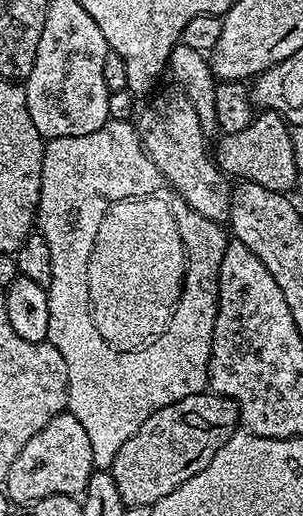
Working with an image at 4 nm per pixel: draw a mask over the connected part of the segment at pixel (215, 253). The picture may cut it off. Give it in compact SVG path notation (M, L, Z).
M109 120L105 126L98 128L98 132L90 132L90 136L62 136L61 138L50 138L44 143L44 155L42 156L42 188L40 189L40 208L38 211L38 233L46 240L47 246L50 248L50 284L48 285L48 303L50 304L50 328L48 329L47 341L54 347L58 348L58 352L62 352L62 360L66 360L66 372L68 373L68 408L67 413L73 414L78 420L78 424L82 424L83 430L86 431L86 437L90 440L90 448L92 449L92 461L96 464L110 464L114 460L114 456L118 456L118 448L122 448L122 444L126 444L126 440L130 440L130 436L134 436L134 432L138 432L138 428L150 416L154 416L154 412L158 412L158 408L166 408L170 404L174 404L178 400L186 400L186 396L194 396L195 394L205 393L208 386L208 365L210 364L210 352L212 351L212 337L214 336L214 320L218 312L218 272L222 264L222 252L226 252L226 244L230 241L229 235L226 233L225 227L219 222L207 219L206 216L200 215L185 204L175 207L175 216L179 222L181 236L184 238L184 248L187 254L187 277L184 280L184 289L181 292L179 300L169 320L168 328L159 338L158 344L145 346L141 350L122 351L112 349L104 342L102 336L99 335L92 319L90 308L90 292L87 291L87 264L90 262L91 248L94 246L95 234L98 232L98 226L102 222L105 207L103 204L111 204L119 199L130 199L140 195L151 195L156 189L155 186L161 184L162 177L160 171L153 164L147 151L144 150L143 144L140 142L140 134L137 127L132 122L114 122Z

